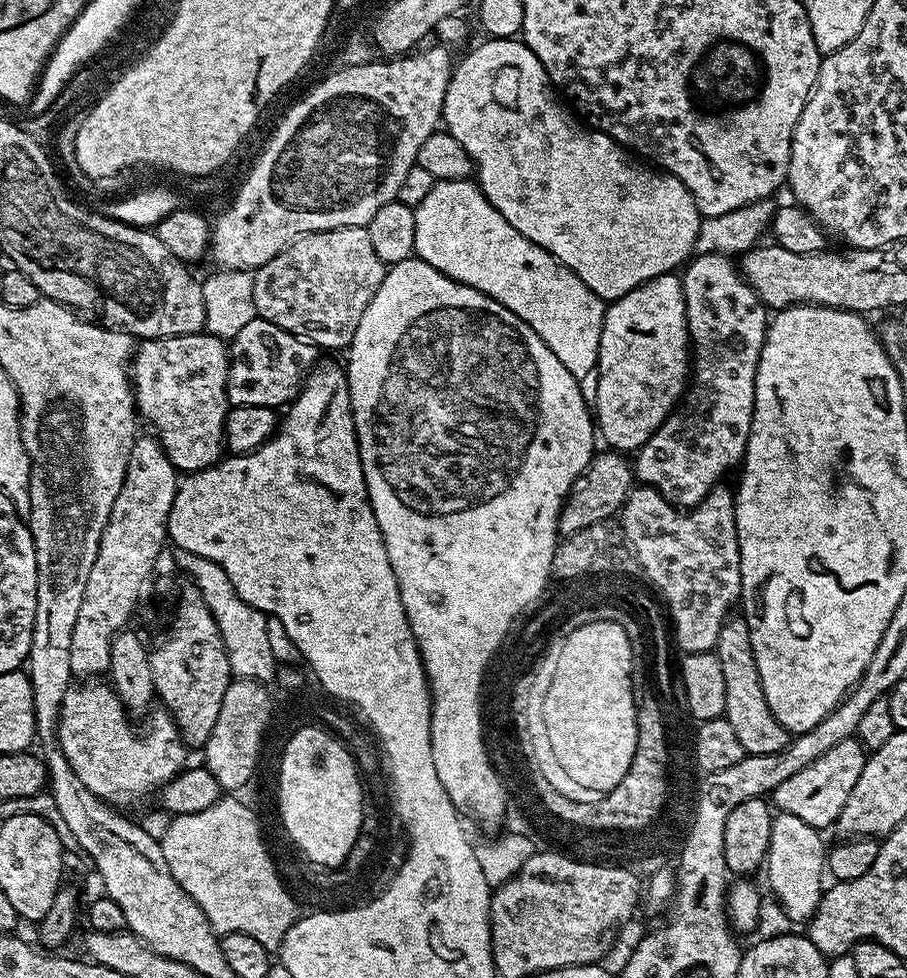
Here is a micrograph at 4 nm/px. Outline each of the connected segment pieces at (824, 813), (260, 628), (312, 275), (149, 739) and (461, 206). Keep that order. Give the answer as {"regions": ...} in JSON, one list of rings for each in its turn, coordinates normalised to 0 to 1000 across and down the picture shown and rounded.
{"regions":[[[[947,756],[924,759],[924,763],[911,767],[906,775],[897,775],[893,783],[880,787],[880,791],[867,796],[862,804],[854,806],[849,812],[850,821],[860,830],[884,836],[884,840],[889,840],[894,847],[916,848],[928,832],[928,824],[933,824],[933,816],[937,816],[937,808],[942,808],[942,800],[946,800],[946,791],[950,791],[954,776],[955,766]]],[[[194,557],[186,561],[185,566],[189,566],[193,579],[205,585],[211,596],[218,599],[228,622],[236,628],[241,646],[245,648],[246,658],[249,661],[257,690],[261,694],[283,695],[290,699],[297,698],[295,695],[301,696],[305,690],[307,679],[301,673],[297,660],[293,643],[294,627],[264,611],[258,597],[238,575],[223,571],[222,567],[211,566],[209,563]]],[[[405,232],[340,237],[281,275],[282,322],[354,358],[383,357],[395,337],[395,329],[399,329],[399,321],[404,321],[404,313],[408,313],[417,292],[421,292],[424,277],[426,271],[417,264],[417,256],[412,256]]],[[[115,697],[98,698],[101,700],[93,709],[76,707],[66,727],[64,760],[77,783],[82,783],[82,791],[90,796],[90,800],[105,814],[120,820],[138,818],[139,821],[146,822],[149,818],[161,817],[166,810],[175,811],[182,802],[202,789],[208,780],[206,777],[209,766],[198,753],[196,742],[190,737],[190,731],[183,726],[169,727],[162,733],[163,741],[152,747],[143,740],[144,735],[131,716],[128,704],[118,698],[110,698]]],[[[519,183],[480,185],[456,216],[456,258],[462,265],[571,321],[635,389],[647,390],[657,380],[667,308],[615,264],[571,239],[540,211],[528,188]]]]}

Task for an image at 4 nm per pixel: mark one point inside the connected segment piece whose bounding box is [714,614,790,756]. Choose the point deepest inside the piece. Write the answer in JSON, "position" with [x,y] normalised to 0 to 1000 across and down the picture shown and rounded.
{"position":[826,730]}

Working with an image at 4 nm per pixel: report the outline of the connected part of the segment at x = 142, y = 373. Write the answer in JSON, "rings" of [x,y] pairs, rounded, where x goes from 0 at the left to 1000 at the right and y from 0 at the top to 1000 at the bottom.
{"rings":[[[223,338],[200,344],[183,344],[179,348],[154,348],[152,359],[146,365],[143,383],[150,403],[153,428],[172,437],[171,445],[195,484],[224,483],[239,473],[248,461],[247,433],[254,420],[249,399],[251,357],[252,353],[246,347]]]}

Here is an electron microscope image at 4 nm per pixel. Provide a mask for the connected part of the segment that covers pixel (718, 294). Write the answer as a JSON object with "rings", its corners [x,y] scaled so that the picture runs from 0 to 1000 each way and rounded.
{"rings":[[[791,258],[760,265],[752,278],[752,289],[761,349],[761,396],[756,408],[742,417],[730,436],[700,463],[699,487],[707,496],[729,503],[746,519],[762,521],[779,509],[810,474],[813,478],[819,471],[831,427],[834,379],[842,345],[847,343],[849,319],[821,288],[815,273]]]}

